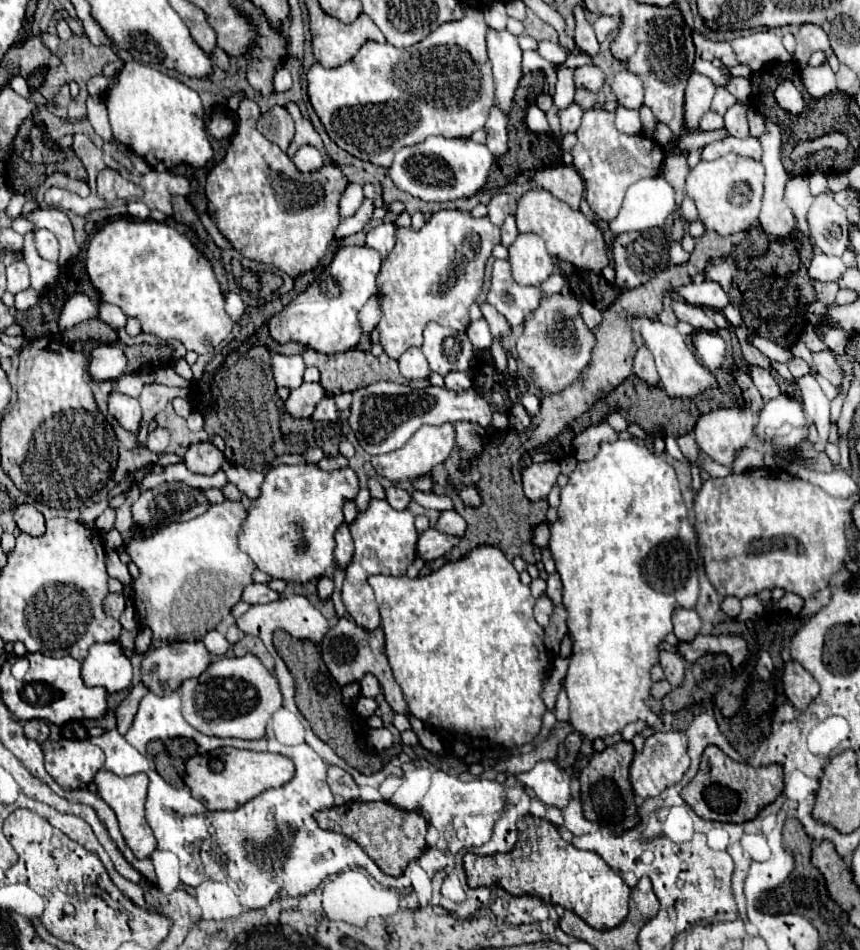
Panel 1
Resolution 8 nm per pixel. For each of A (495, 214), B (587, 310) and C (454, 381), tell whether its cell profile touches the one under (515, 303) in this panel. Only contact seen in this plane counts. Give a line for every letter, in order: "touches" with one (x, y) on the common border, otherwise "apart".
A: apart
B: apart
C: apart

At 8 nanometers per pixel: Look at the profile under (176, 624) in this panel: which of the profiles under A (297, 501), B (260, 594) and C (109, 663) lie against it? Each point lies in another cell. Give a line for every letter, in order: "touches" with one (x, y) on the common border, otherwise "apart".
A: touches (238, 543)
B: touches (244, 588)
C: apart

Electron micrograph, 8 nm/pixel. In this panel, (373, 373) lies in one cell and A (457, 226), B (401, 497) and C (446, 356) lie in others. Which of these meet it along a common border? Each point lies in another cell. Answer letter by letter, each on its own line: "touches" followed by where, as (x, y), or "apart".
A: touches (389, 356)
B: apart
C: apart

